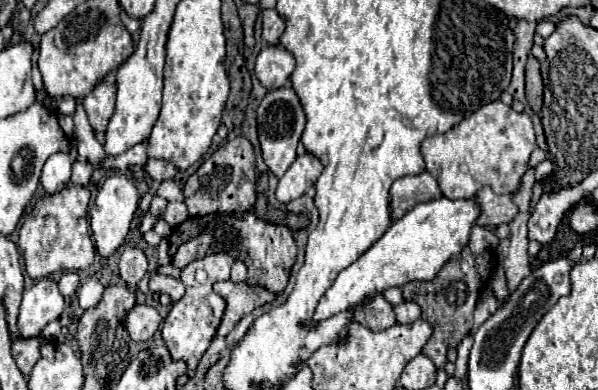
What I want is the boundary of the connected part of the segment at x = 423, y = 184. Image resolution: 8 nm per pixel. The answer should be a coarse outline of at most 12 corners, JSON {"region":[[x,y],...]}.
{"region":[[422,172],[390,188],[390,218],[440,198],[438,182]]}

